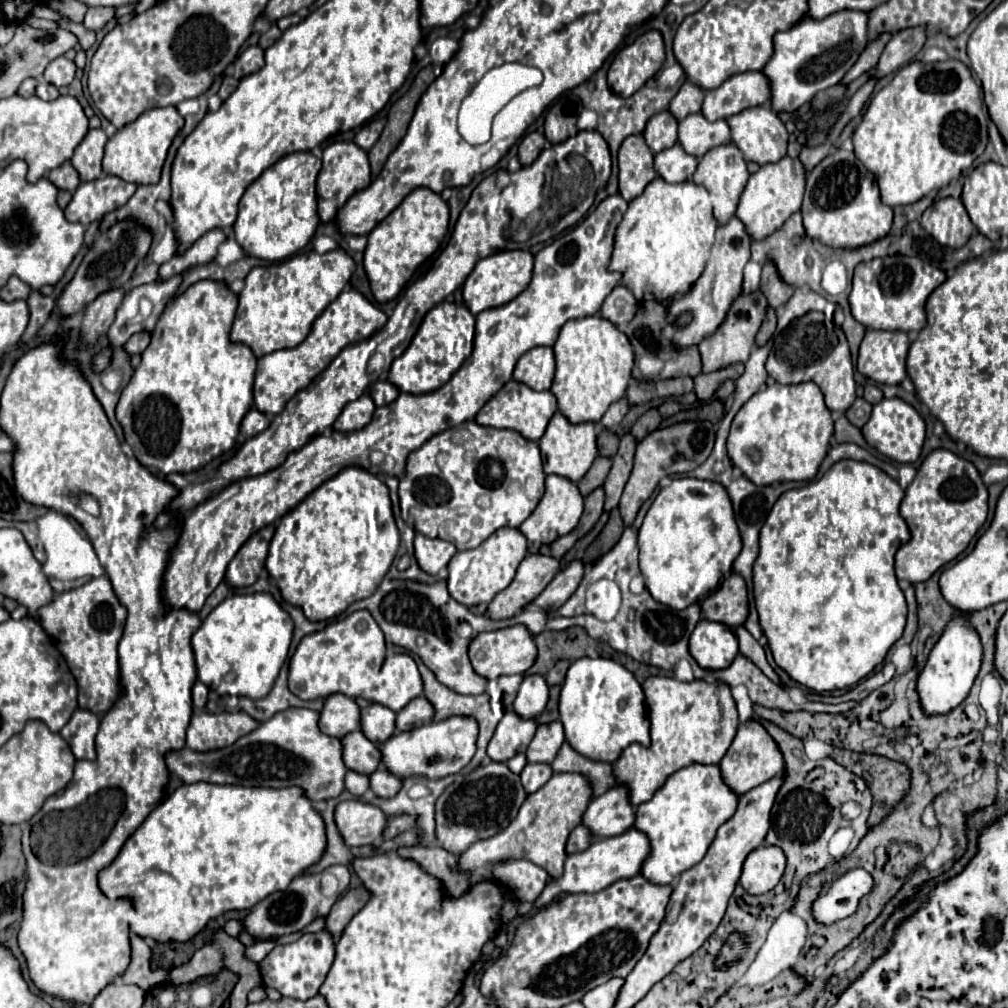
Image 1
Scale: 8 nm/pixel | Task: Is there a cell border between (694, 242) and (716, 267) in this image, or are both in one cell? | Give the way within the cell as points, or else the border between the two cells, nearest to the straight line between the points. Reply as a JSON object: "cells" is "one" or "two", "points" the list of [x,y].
{"cells":"two","points":[[667,304],[675,298],[686,295],[704,272],[706,263],[710,258],[711,248],[715,241],[715,232],[719,224]]}

